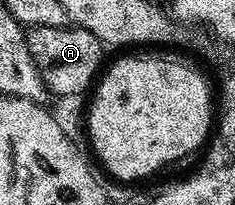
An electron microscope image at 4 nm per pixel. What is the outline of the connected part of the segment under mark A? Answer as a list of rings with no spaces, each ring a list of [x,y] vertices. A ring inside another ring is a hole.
[[[36,27],[26,34],[28,51],[47,90],[58,97],[74,97],[95,84],[102,65],[104,46],[92,31],[77,27]],[[99,68],[99,69],[98,69]],[[95,76],[95,77],[94,77]]]

